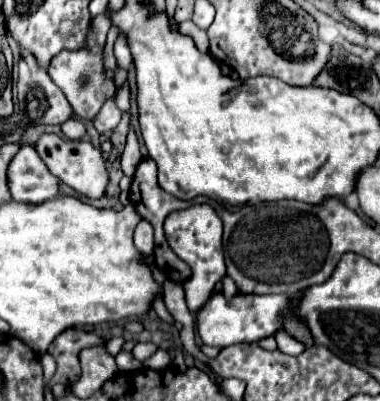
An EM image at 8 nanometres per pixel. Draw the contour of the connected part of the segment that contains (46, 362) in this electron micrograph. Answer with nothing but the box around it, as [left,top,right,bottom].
[41,353,56,384]

